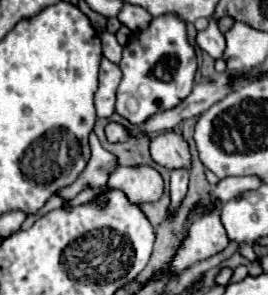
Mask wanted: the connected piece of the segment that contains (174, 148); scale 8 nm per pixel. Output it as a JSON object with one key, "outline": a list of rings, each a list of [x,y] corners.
{"outline":[[[176,132],[158,134],[150,144],[150,154],[154,162],[158,162],[168,170],[178,170],[178,168],[190,170],[192,166],[188,142],[184,140],[182,134],[176,134]]]}

